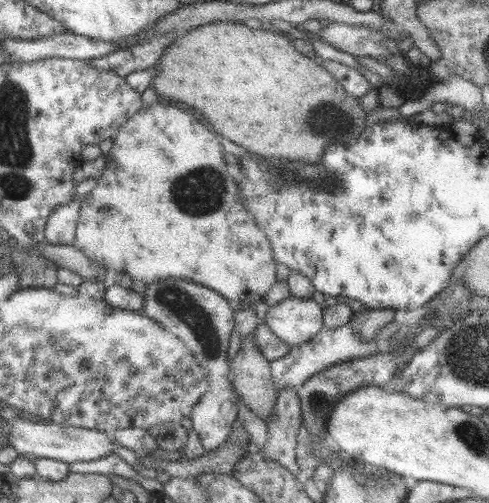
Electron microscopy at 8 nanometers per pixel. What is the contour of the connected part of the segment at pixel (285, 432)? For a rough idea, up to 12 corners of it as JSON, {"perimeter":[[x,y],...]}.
{"perimeter":[[280,389],[266,421],[264,458],[294,477],[302,413],[297,391]]}

